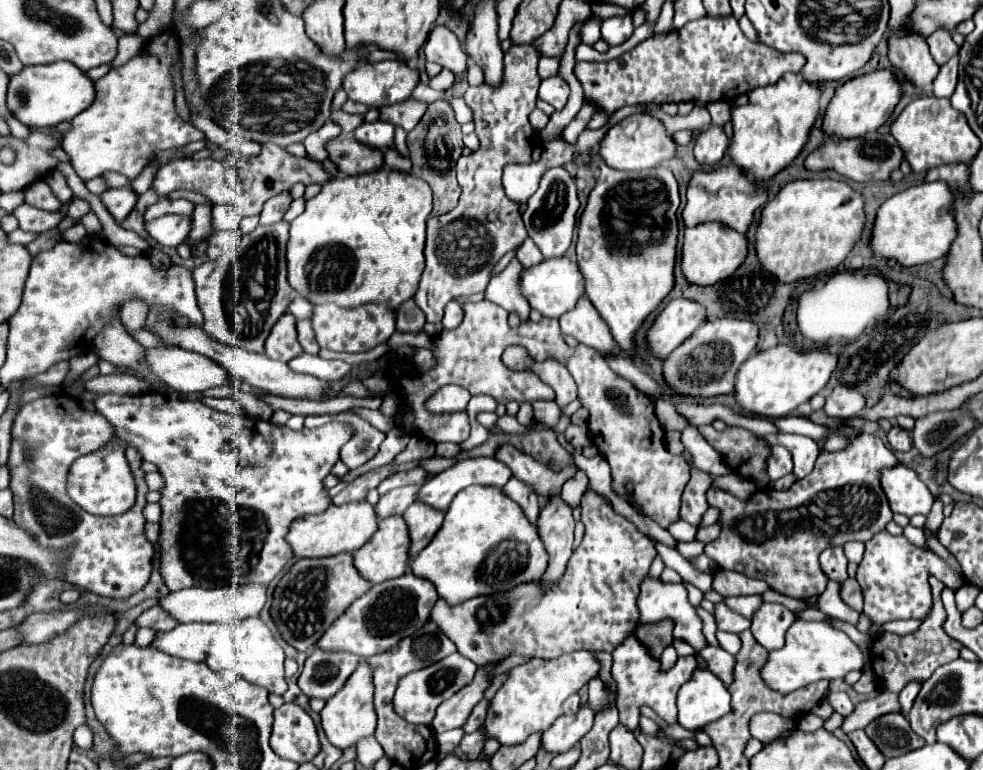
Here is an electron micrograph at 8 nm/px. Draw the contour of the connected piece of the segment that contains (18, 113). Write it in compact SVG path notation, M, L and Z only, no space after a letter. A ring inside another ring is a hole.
M53 62L45 66L25 66L17 76L11 76L7 90L7 108L29 128L51 128L73 120L93 102L93 82L83 70L71 62Z

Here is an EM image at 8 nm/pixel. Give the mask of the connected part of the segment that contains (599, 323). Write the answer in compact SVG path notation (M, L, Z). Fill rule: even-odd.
M581 296L575 308L559 318L559 324L561 324L561 332L573 336L577 342L587 344L601 354L615 352L615 340L607 324L603 322L597 308L589 302L587 296Z

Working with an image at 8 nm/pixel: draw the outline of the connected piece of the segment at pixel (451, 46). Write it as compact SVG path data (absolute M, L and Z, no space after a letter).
M435 26L429 32L427 44L425 44L425 56L429 62L437 62L443 68L451 70L457 78L465 76L467 72L467 52L459 38L445 26Z

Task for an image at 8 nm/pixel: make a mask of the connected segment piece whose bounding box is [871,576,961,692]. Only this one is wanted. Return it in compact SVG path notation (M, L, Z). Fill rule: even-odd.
M929 576L929 584L931 584L931 592L933 592L933 612L927 616L927 620L915 632L905 634L905 636L897 636L897 634L885 632L879 638L873 638L873 644L871 644L871 666L873 666L873 672L879 678L879 690L881 692L883 690L901 692L903 686L909 680L923 682L925 678L929 678L935 672L937 666L959 658L961 642L953 640L943 630L943 624L947 620L947 612L945 612L943 602L941 602L943 582L939 582L935 576Z

